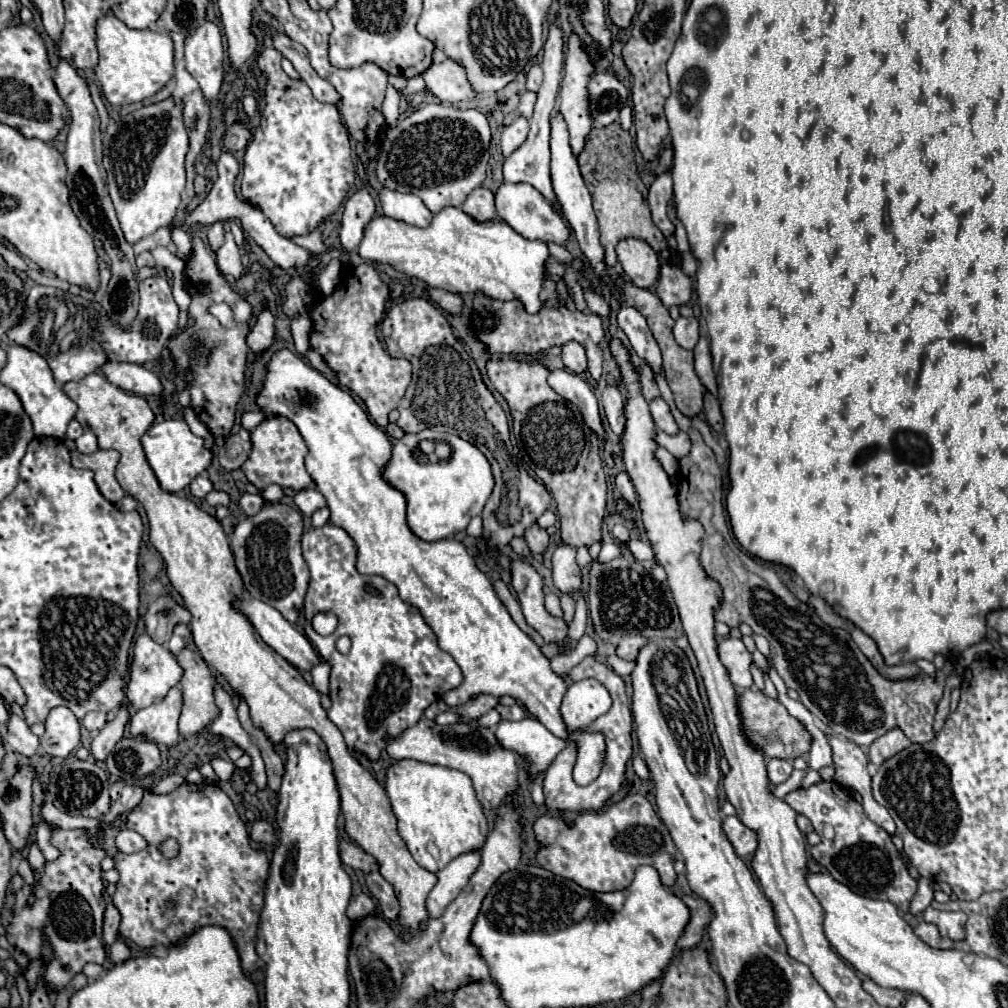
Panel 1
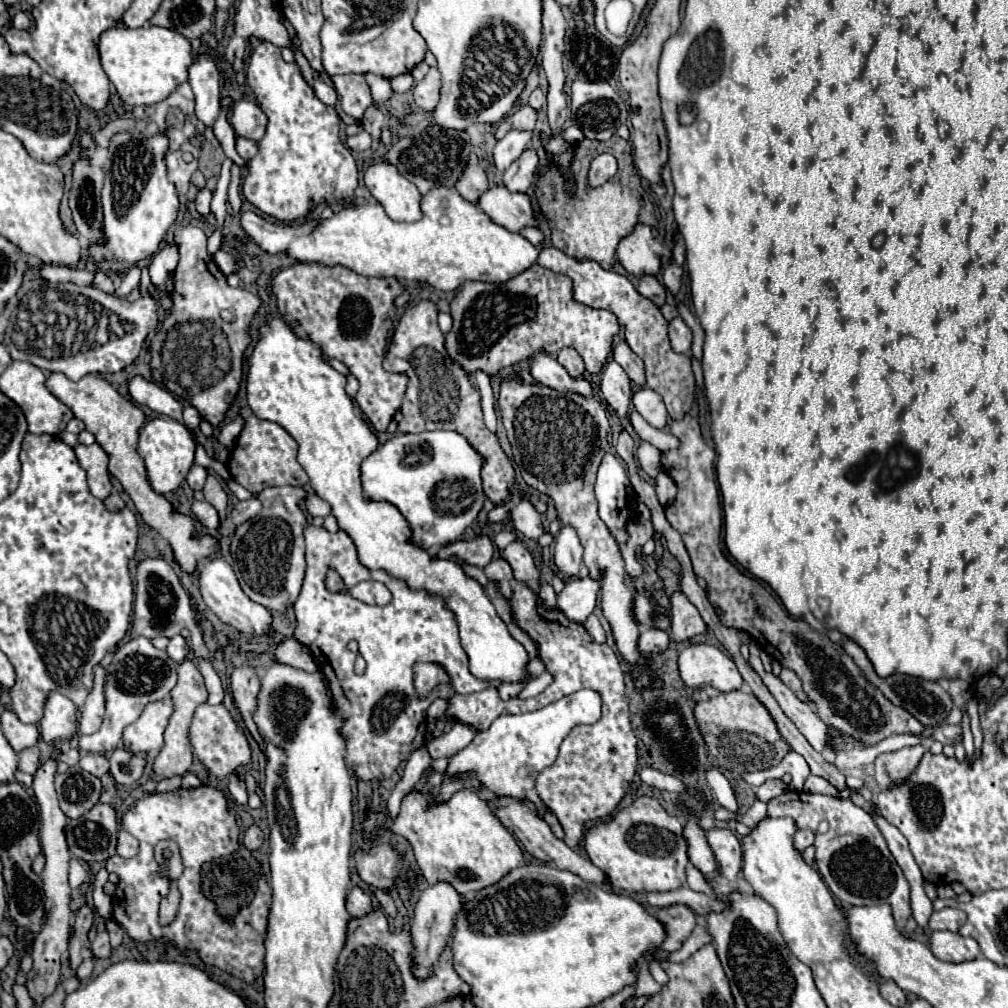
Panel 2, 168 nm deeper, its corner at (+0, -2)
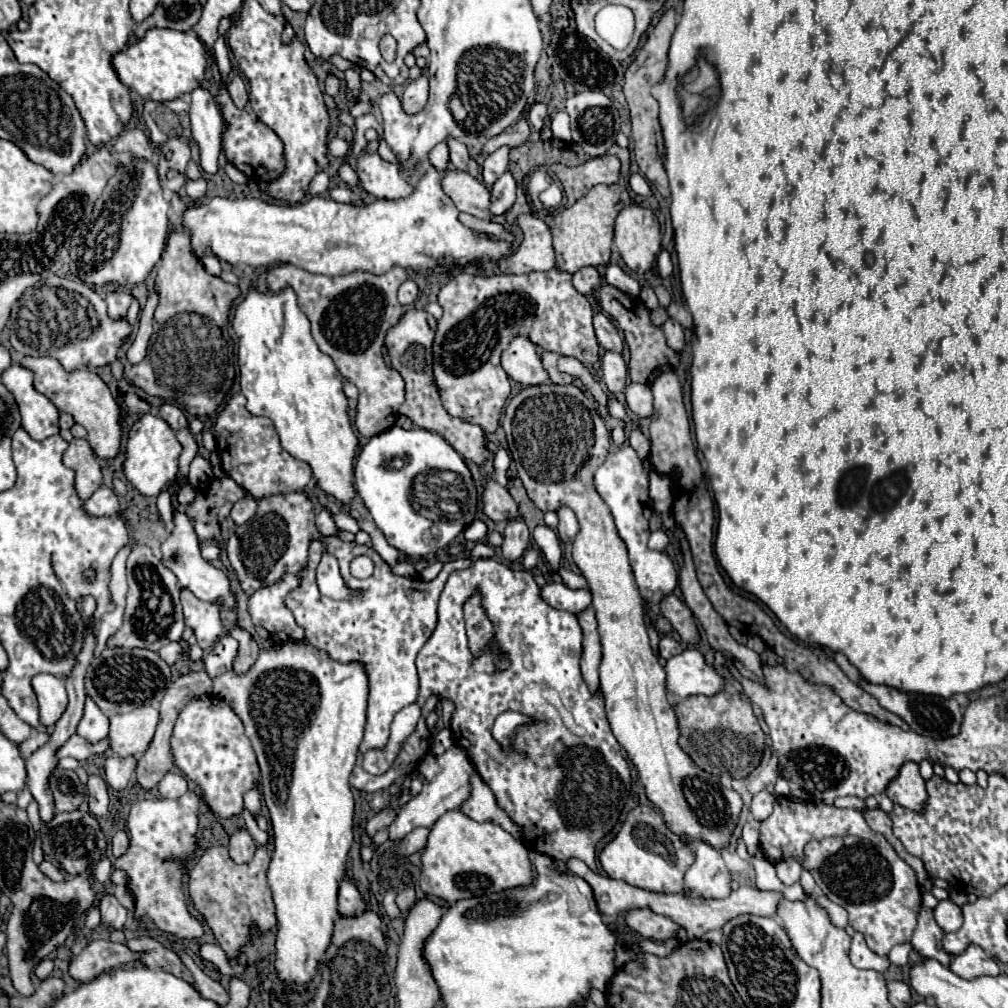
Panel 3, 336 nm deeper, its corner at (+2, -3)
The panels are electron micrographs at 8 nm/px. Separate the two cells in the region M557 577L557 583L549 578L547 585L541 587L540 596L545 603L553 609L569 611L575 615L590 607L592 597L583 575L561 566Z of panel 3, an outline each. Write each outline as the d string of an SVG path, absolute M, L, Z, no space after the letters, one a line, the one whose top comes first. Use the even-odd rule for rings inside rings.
M563 566L559 567L557 571L559 581L565 583L569 589L585 589L588 588L587 581L583 575L573 572L572 570L565 569Z
M549 578L547 585L541 587L540 590L541 599L553 609L565 610L578 615L590 607L592 597L588 588L573 590L562 581L556 579L556 582Z

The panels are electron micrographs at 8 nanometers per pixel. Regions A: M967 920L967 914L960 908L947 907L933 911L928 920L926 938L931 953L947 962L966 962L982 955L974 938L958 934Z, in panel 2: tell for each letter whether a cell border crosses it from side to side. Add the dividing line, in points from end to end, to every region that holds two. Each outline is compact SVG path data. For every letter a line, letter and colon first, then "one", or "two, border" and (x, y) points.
A: two, border (927, 932), (930, 930), (946, 929), (957, 933)

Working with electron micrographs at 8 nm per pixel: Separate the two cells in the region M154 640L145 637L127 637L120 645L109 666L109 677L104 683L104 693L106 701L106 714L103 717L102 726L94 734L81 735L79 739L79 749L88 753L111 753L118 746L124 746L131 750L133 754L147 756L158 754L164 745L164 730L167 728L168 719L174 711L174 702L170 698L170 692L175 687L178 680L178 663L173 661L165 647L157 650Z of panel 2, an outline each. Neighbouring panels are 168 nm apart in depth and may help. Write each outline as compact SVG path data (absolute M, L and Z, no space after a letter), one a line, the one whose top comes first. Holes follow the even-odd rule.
M127 637L120 645L118 645L117 652L109 666L109 677L104 683L104 693L106 701L106 714L103 717L102 726L94 734L81 735L79 739L79 749L81 752L88 753L111 753L112 750L121 746L122 735L126 726L136 722L143 713L145 706L151 702L162 700L165 697L170 697L170 692L175 687L178 680L178 663L173 661L165 647L157 650L154 640L148 640L145 637Z
M170 697L147 704L139 719L125 727L121 746L131 750L133 754L144 756L149 755L147 752L153 752L151 755L158 754L164 745L164 730L172 711L174 702Z

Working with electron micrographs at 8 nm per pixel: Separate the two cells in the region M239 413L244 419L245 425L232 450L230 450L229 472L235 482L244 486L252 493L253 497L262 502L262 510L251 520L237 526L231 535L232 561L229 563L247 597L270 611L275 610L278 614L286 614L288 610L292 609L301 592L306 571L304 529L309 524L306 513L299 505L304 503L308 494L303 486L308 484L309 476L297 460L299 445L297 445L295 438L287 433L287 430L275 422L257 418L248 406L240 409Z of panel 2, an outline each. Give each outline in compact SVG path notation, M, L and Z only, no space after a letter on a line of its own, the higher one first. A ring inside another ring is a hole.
M247 406L239 410L244 419L244 428L230 450L228 467L235 482L244 486L253 497L258 496L263 488L274 486L303 487L309 482L309 476L299 464L297 454L299 445L291 434L279 424L269 420L261 420Z
M270 486L259 492L262 510L257 516L236 527L231 535L231 559L241 589L253 602L270 611L286 614L297 600L306 571L306 543L304 529L308 521L299 506L308 492L303 487Z

